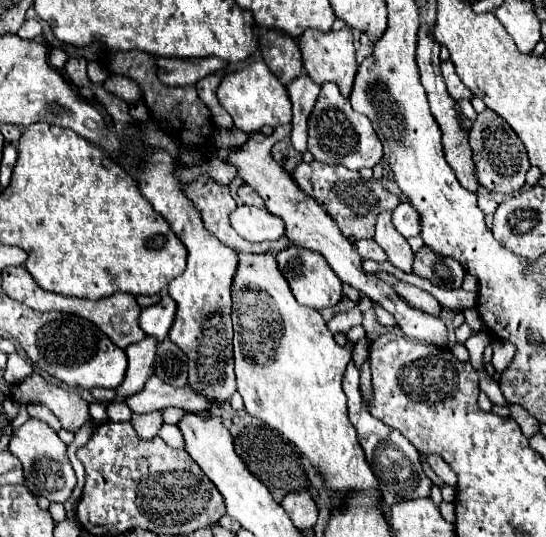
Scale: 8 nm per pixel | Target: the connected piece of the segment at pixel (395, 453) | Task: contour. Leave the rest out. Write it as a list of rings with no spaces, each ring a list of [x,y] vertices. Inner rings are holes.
[[[353,360],[349,362],[347,372],[343,376],[343,390],[347,394],[349,420],[351,420],[353,428],[357,430],[359,444],[361,444],[365,458],[367,458],[367,462],[369,462],[369,466],[371,466],[377,482],[379,482],[385,504],[395,506],[397,502],[407,502],[413,498],[429,498],[433,482],[425,476],[425,472],[421,468],[419,452],[415,450],[415,446],[405,436],[401,436],[391,426],[385,426],[383,422],[379,422],[377,418],[373,418],[367,412],[367,408],[361,400],[361,392],[359,392],[359,366],[355,366]]]

